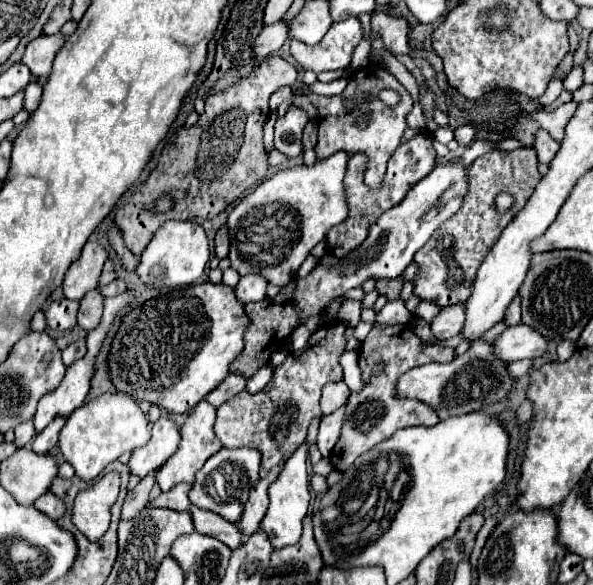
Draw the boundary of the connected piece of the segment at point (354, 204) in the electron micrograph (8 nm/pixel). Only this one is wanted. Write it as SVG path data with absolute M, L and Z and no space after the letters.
M416 134L412 140L400 144L400 148L392 154L392 158L388 160L388 170L382 178L382 184L378 188L368 188L364 184L364 170L366 170L366 156L362 154L354 154L348 160L348 168L346 168L346 178L344 178L344 190L346 190L346 202L348 202L348 216L340 226L334 226L328 234L326 234L326 242L330 252L338 258L344 256L346 252L350 252L350 248L356 248L358 244L362 244L362 240L368 236L368 228L370 224L386 210L394 208L404 194L424 176L428 176L432 172L432 168L436 166L436 150L430 142L428 134Z

